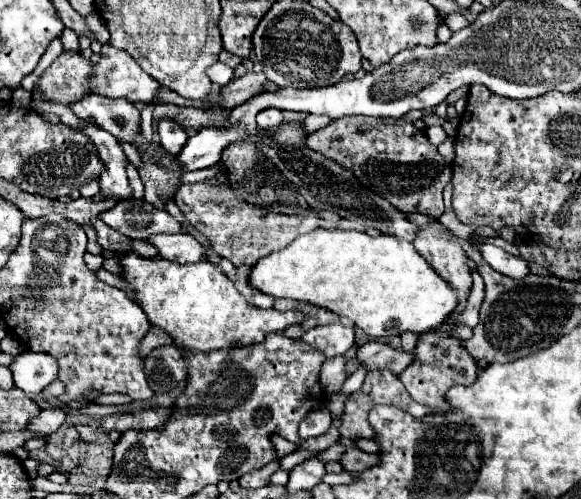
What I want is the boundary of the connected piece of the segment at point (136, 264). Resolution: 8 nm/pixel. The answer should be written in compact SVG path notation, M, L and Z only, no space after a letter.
M156 234L148 238L148 242L158 250L160 258L152 262L130 252L120 260L120 276L128 282L134 292L134 302L144 308L150 324L168 332L178 348L190 352L212 352L232 346L250 346L262 342L270 332L282 332L286 326L304 320L302 312L276 312L246 304L226 274L222 274L212 262L198 262L204 256L204 248L190 234Z

